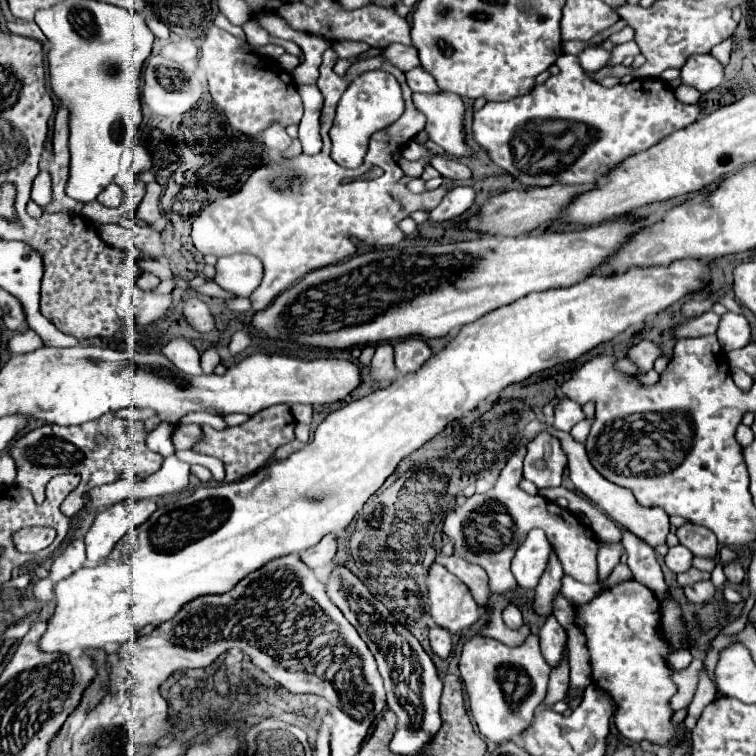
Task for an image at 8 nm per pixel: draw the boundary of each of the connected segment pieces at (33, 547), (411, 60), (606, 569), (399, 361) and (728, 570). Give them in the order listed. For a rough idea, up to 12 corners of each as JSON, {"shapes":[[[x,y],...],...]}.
{"shapes":[[[41,526],[13,534],[15,548],[39,552],[55,540],[55,530]],[[393,44],[383,56],[403,72],[421,66],[417,48]],[[623,544],[599,548],[597,578],[605,582],[619,564]],[[421,336],[395,344],[401,374],[419,370],[431,358]],[[739,562],[725,566],[725,576],[733,584],[745,580],[745,566]]]}

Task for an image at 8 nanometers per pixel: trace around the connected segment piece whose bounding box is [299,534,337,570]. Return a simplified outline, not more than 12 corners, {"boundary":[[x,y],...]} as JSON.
{"boundary":[[337,534],[325,536],[299,558],[321,568],[337,552]]}

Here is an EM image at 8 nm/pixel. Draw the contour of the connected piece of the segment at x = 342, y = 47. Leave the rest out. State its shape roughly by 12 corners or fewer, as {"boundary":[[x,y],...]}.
{"boundary":[[361,42],[333,44],[339,58],[357,58],[363,52]]}

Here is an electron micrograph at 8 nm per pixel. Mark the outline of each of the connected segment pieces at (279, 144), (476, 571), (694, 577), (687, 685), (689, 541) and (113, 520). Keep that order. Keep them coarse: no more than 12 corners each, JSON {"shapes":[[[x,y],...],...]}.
{"shapes":[[[273,124],[263,132],[267,148],[287,150],[291,138],[285,128]],[[437,554],[445,566],[471,590],[475,602],[485,608],[491,596],[489,578],[477,564],[457,554]],[[697,568],[677,576],[679,586],[693,586],[701,580],[709,580],[709,572]],[[703,660],[687,670],[673,672],[679,688],[671,700],[673,710],[687,708],[699,684]],[[697,524],[677,530],[679,542],[695,556],[715,558],[717,536]],[[123,500],[97,514],[85,536],[89,564],[153,512],[155,500]]]}

